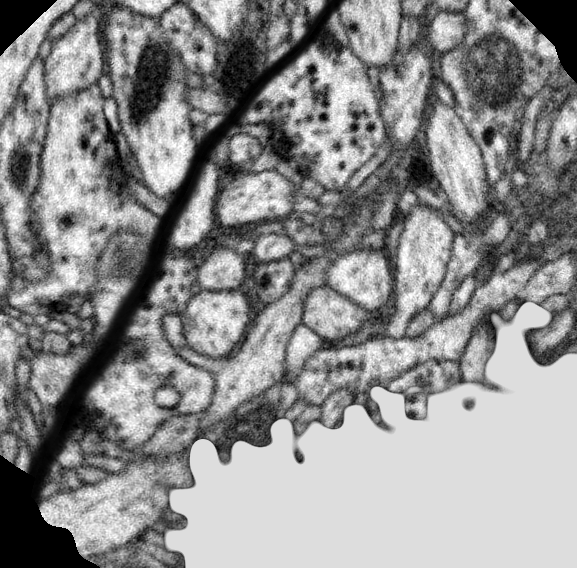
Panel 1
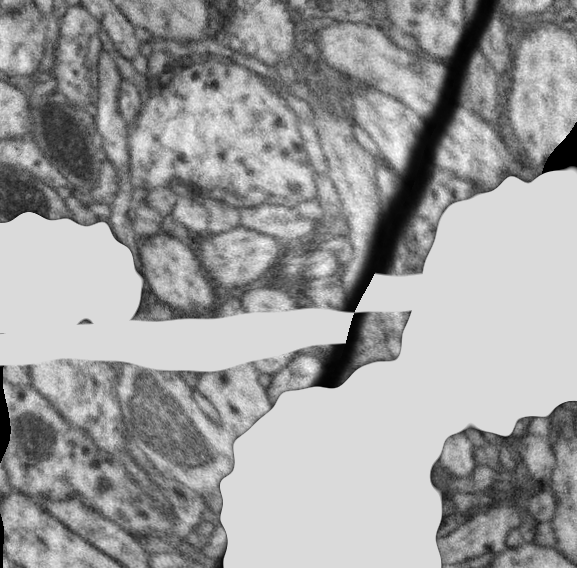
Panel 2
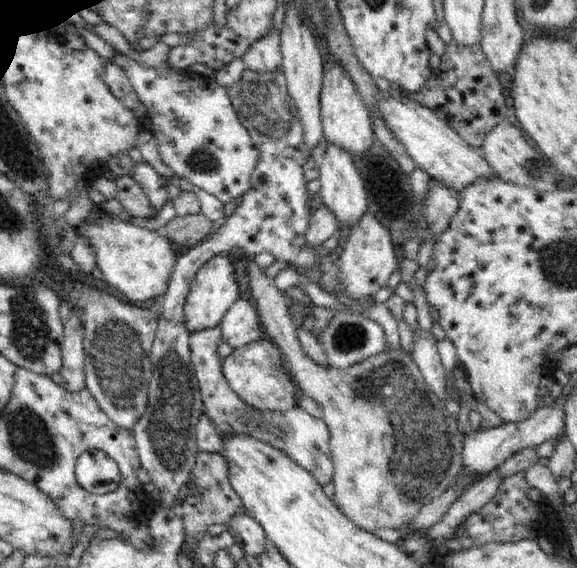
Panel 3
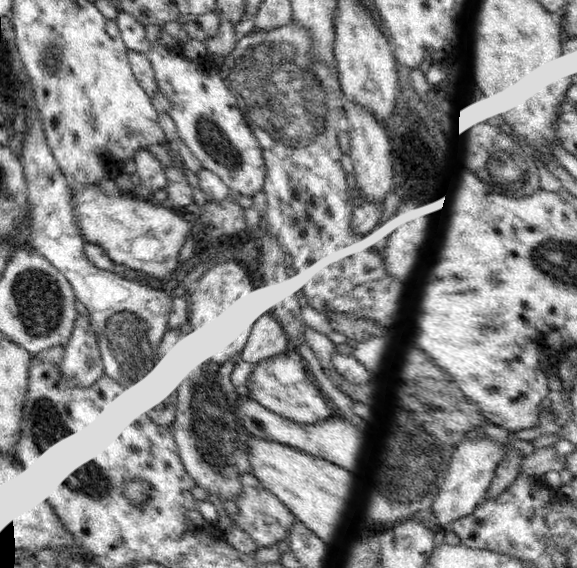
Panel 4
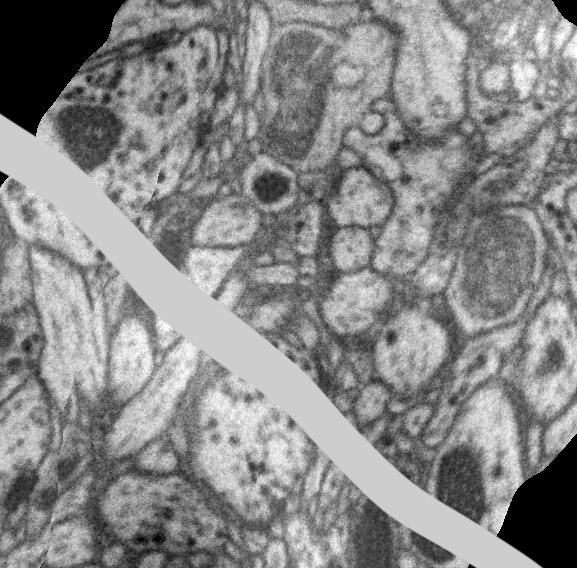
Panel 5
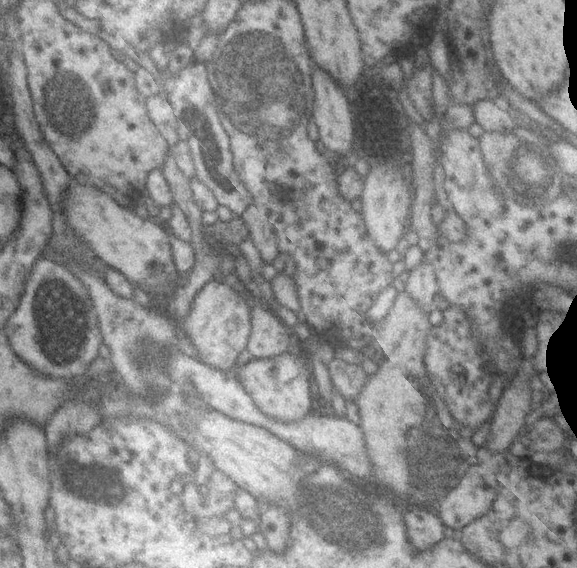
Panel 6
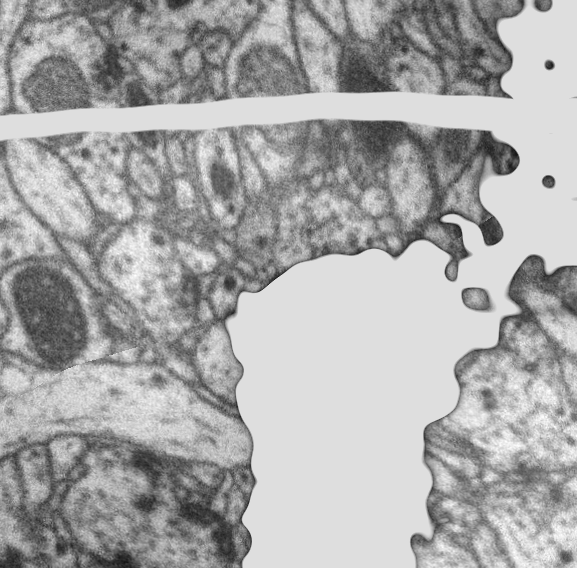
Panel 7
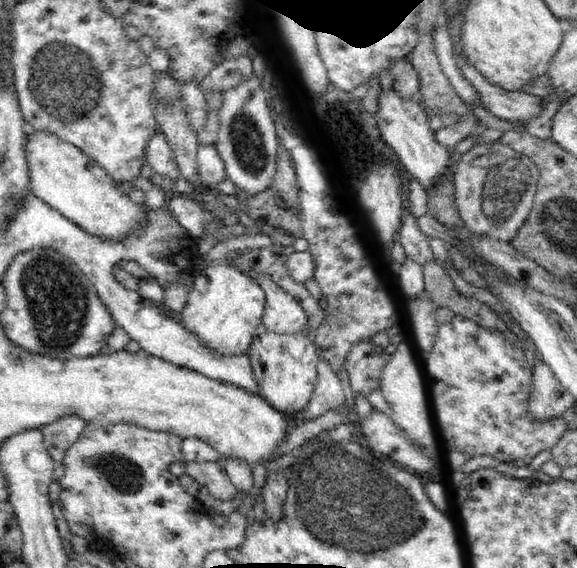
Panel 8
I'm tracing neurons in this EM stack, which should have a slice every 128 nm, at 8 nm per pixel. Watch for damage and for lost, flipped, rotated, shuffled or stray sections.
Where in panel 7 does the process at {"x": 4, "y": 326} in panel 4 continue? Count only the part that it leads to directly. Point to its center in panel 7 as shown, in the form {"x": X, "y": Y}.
{"x": 55, "y": 322}

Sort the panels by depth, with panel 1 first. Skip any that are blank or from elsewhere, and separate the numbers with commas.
1, 2, 5, 3, 4, 6, 8, 7

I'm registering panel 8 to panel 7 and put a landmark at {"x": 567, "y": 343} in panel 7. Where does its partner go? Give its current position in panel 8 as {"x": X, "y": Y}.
{"x": 538, "y": 325}

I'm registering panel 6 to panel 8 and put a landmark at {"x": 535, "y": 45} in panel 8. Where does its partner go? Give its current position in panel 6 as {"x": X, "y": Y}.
{"x": 545, "y": 21}

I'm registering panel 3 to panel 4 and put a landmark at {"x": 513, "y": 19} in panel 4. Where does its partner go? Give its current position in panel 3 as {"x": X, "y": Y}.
{"x": 541, "y": 44}

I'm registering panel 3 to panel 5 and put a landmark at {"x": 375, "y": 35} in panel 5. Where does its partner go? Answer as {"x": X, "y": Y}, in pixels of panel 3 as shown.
{"x": 377, "y": 538}

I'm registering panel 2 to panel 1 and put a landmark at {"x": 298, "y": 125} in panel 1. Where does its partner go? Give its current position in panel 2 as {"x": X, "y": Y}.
{"x": 212, "y": 167}

